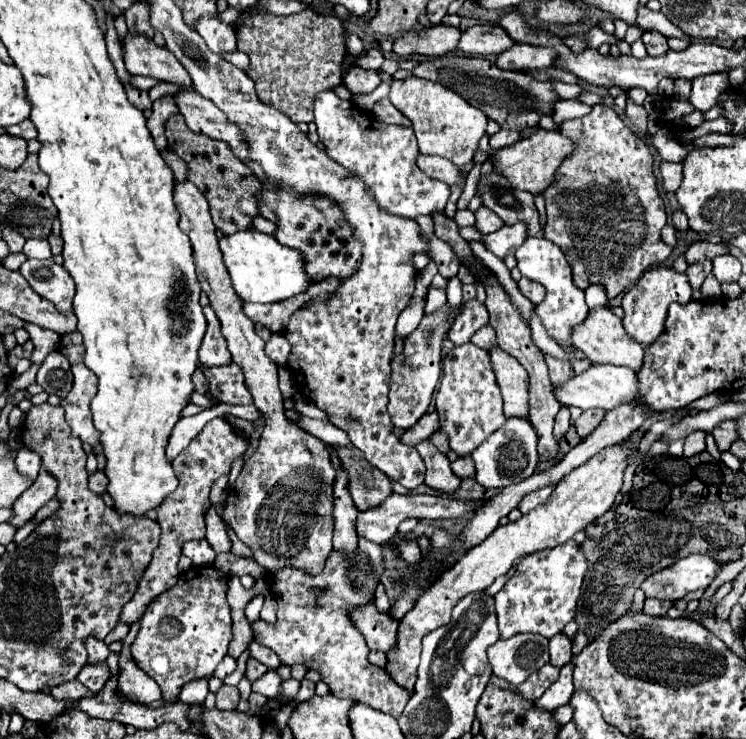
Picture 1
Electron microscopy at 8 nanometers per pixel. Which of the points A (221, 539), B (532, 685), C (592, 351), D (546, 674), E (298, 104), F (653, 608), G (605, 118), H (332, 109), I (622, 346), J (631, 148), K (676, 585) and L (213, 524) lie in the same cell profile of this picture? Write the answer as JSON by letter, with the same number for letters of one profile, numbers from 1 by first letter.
{"A":1,"B":2,"C":3,"D":2,"E":4,"F":5,"G":6,"H":7,"I":3,"J":6,"K":8,"L":1}

